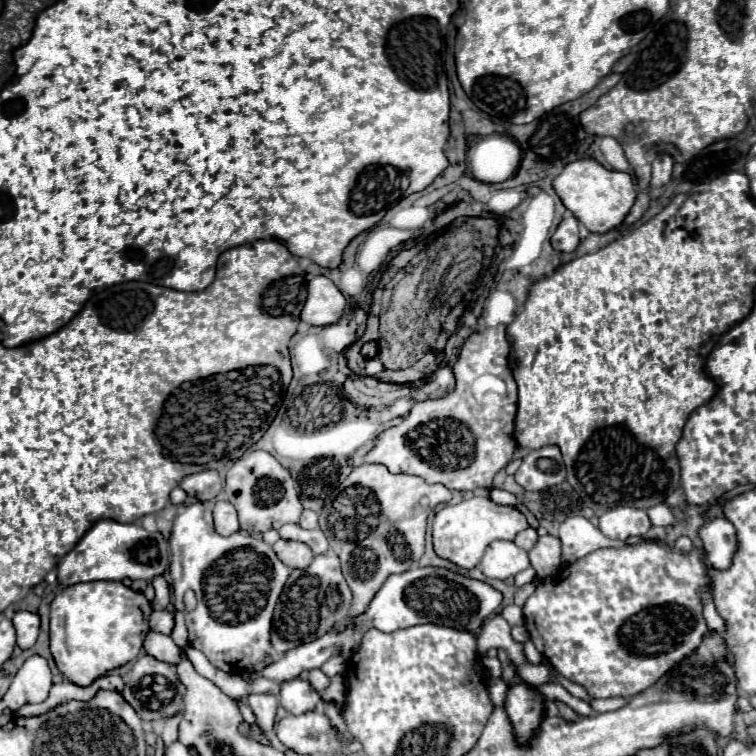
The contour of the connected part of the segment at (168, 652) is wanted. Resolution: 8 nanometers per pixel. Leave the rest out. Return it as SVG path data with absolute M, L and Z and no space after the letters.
M148 632L146 640L144 640L144 650L158 658L158 660L164 660L168 664L178 664L180 662L180 650L178 646L174 646L174 640L166 634L158 634L158 632Z

